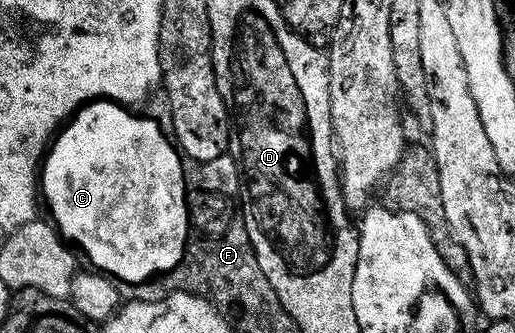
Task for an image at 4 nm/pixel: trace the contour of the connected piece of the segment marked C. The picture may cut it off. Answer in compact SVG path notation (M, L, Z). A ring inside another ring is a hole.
M95 105L81 113L79 121L75 121L71 129L62 128L48 146L53 157L44 154L39 169L39 189L49 189L47 201L53 201L52 209L57 209L52 224L62 238L83 247L96 270L116 280L134 283L153 269L165 270L165 265L177 261L181 237L185 237L185 209L181 209L180 203L181 179L173 155L175 148L171 141L161 139L153 125L131 119L119 109L105 109L103 105ZM153 251L161 255L152 257Z

